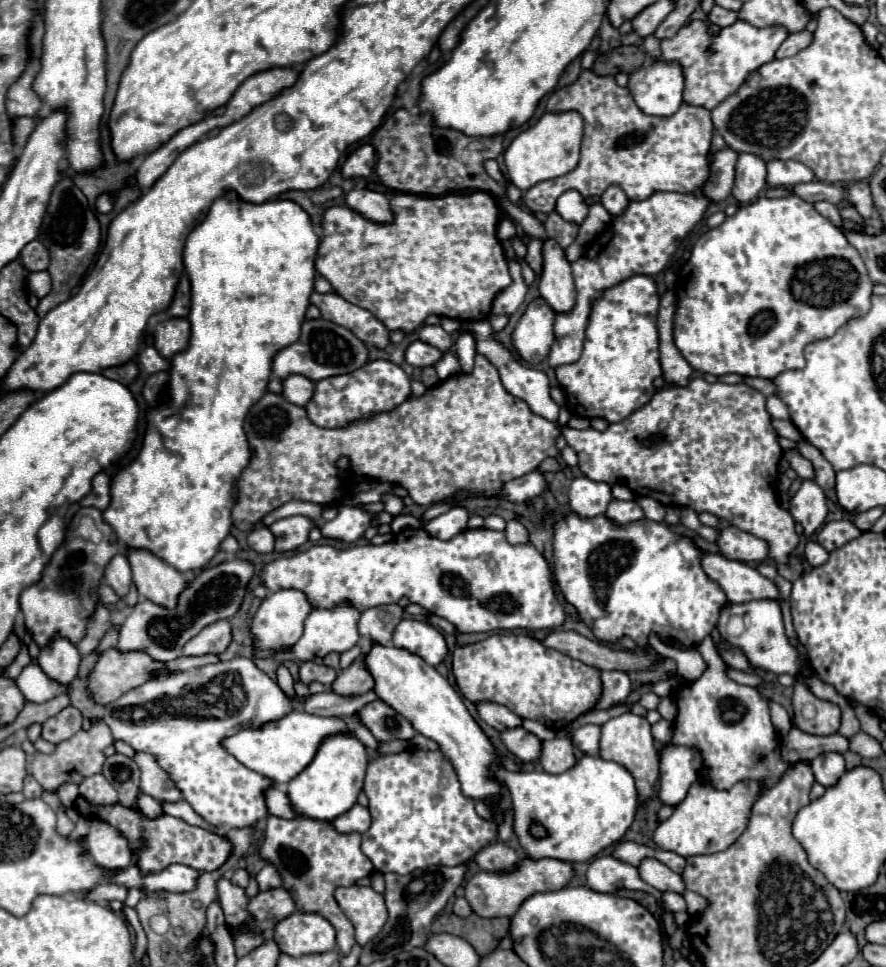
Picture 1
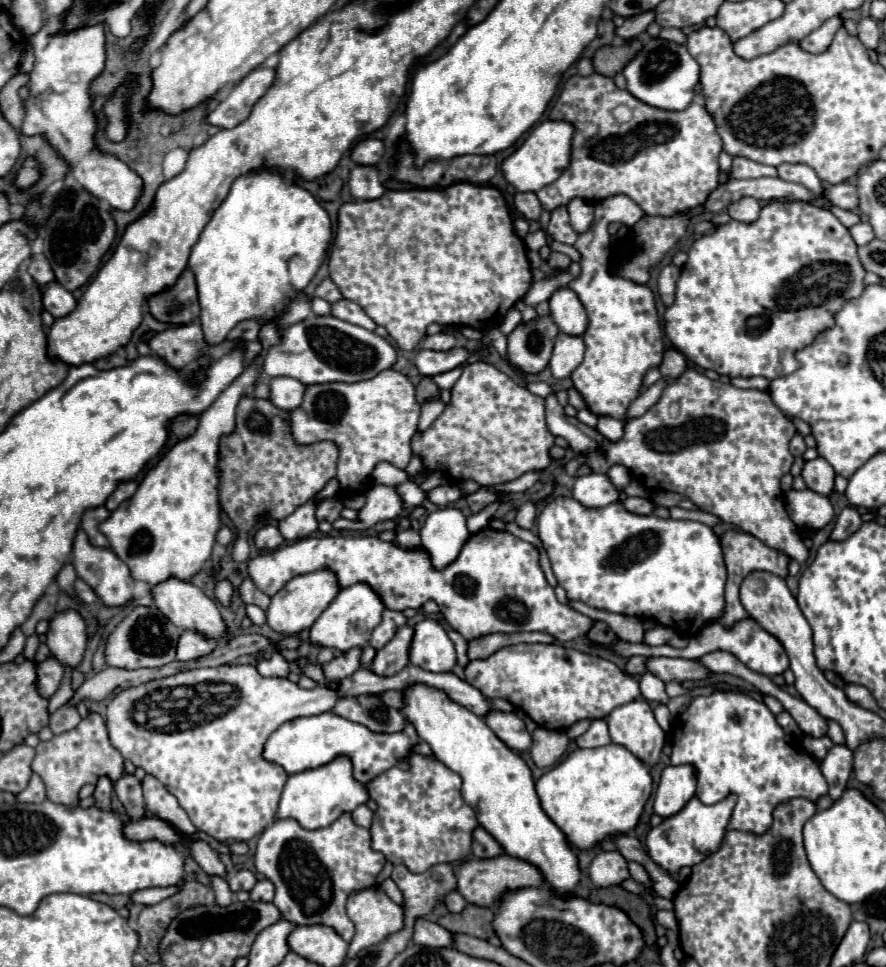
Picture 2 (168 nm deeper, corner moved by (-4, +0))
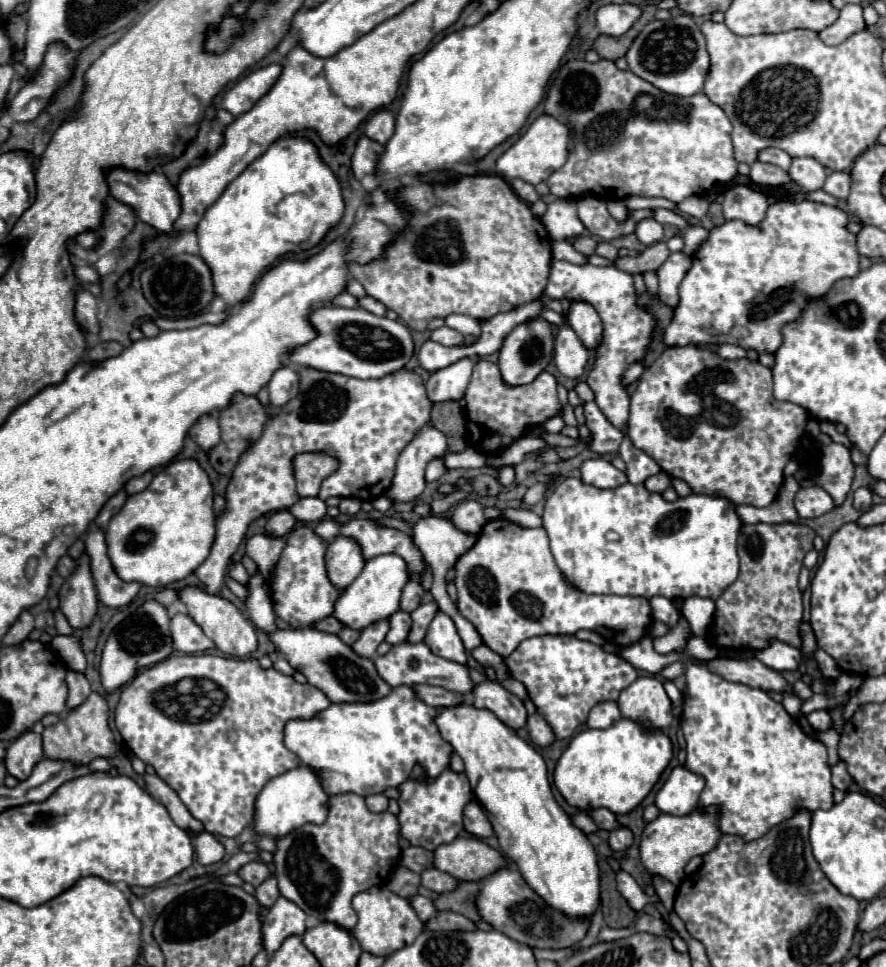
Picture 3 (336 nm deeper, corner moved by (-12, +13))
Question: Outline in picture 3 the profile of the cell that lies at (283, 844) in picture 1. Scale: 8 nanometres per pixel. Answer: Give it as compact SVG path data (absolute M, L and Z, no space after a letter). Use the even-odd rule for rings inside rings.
M342 793L330 799L326 823L306 823L284 837L276 839L274 875L280 895L296 903L306 915L332 921L344 929L352 929L358 921L352 909L352 897L368 887L384 883L400 857L398 819L390 811L368 811L364 797Z

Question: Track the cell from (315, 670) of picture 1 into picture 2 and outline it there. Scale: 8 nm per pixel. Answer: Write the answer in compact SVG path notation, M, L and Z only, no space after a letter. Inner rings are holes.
M352 648L346 654L324 664L326 678L328 680L342 680L342 678L352 676L352 672L356 672L360 668L360 656L362 656L362 648Z

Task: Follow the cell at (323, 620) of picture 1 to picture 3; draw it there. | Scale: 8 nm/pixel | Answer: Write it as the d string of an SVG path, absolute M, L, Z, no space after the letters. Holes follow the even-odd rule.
M378 555L374 559L368 559L358 579L354 579L354 583L348 585L342 591L342 595L336 599L332 617L336 617L344 627L350 627L354 631L362 631L376 621L388 619L392 613L400 609L400 595L408 581L410 577L408 577L408 569L402 557Z

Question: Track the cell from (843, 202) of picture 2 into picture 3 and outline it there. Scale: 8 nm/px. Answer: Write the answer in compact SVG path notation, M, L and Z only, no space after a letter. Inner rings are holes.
M838 171L838 173L830 173L826 177L824 183L824 191L838 197L838 199L846 199L850 195L850 185L852 185L852 177L848 171Z

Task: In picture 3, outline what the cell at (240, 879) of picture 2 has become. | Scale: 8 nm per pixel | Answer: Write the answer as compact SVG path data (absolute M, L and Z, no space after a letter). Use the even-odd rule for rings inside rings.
M250 861L250 863L246 863L244 867L240 867L238 875L240 875L244 881L252 883L254 887L258 887L266 877L270 877L270 869L268 869L266 863L262 863L262 861Z

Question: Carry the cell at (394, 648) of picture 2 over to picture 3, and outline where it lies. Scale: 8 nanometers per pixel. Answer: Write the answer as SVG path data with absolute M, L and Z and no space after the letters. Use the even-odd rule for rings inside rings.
M434 601L432 603L424 603L416 611L412 611L412 629L410 629L408 639L406 639L408 643L420 643L424 639L426 629L428 629L428 625L432 621L432 615L436 611L438 611L438 607L436 607Z

